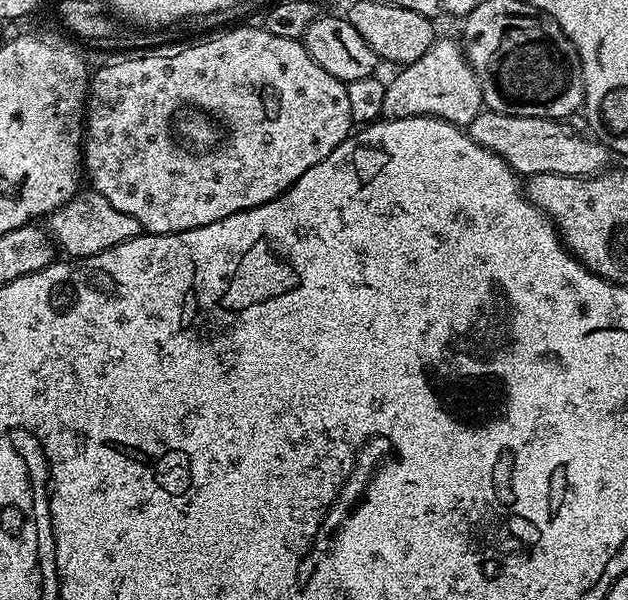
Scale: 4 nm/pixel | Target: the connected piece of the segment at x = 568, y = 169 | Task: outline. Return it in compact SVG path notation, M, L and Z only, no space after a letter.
M484 109L472 120L468 133L476 145L494 151L496 157L503 159L519 177L540 173L600 175L611 166L610 148L593 137L578 134L566 121L544 117L516 117Z

